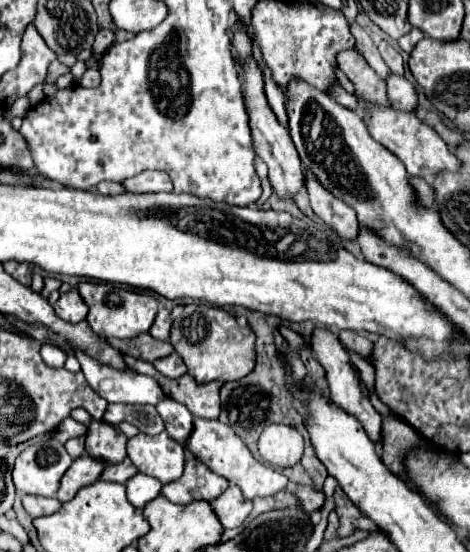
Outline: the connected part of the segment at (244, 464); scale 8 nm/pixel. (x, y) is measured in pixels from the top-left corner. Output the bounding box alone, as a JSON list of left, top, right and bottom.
[187,418,289,500]

